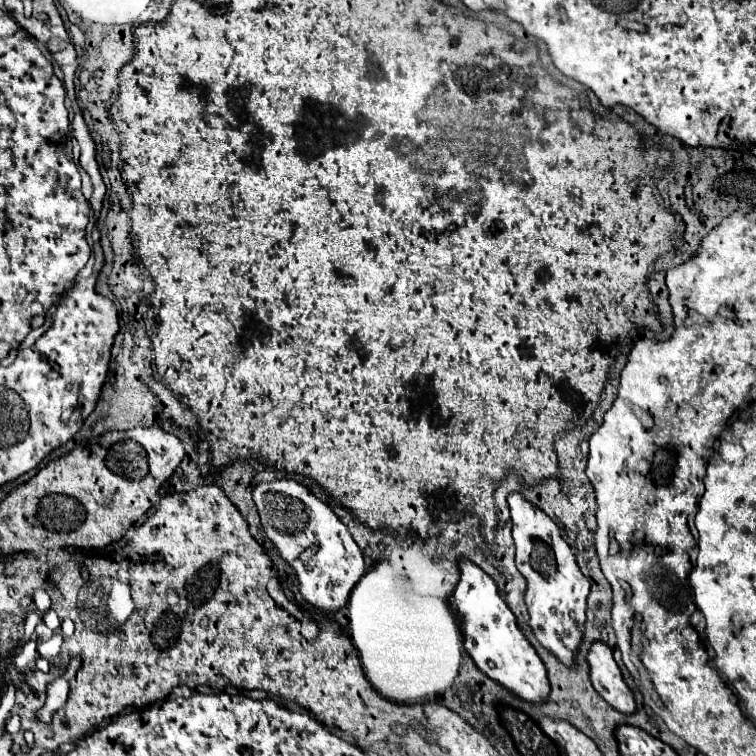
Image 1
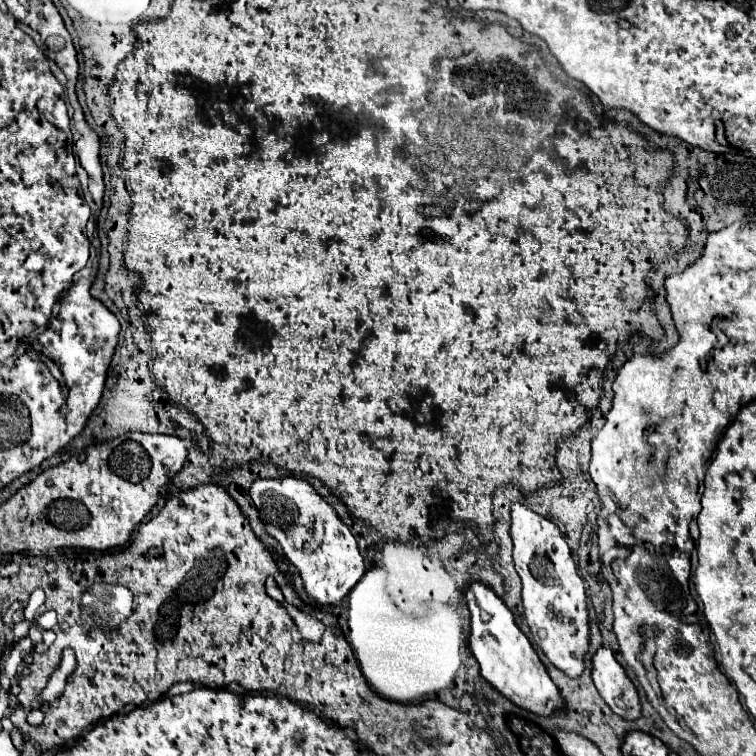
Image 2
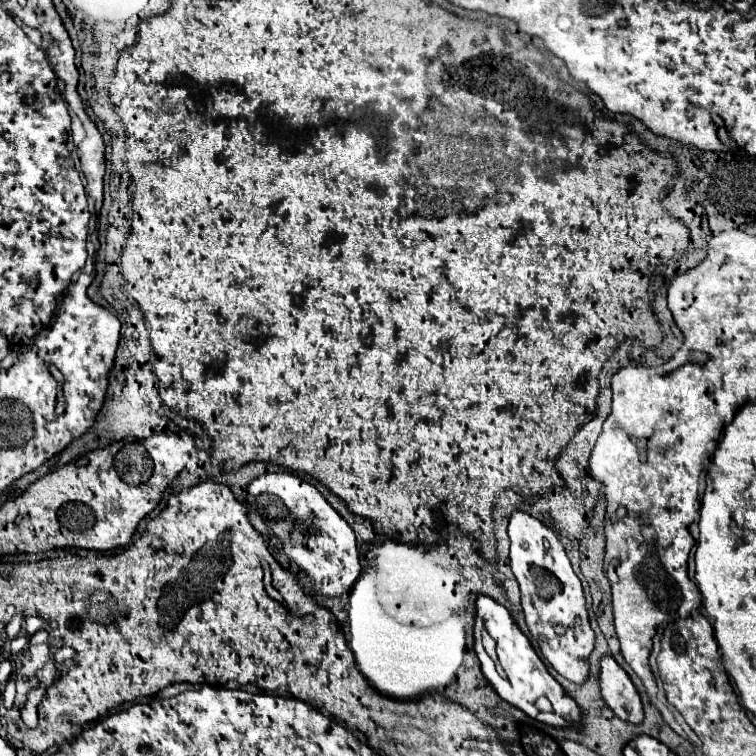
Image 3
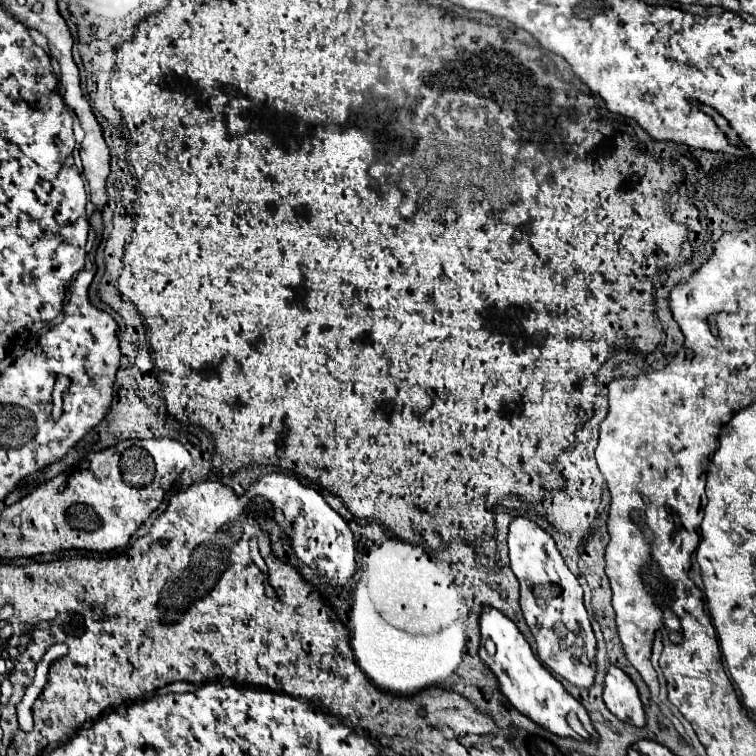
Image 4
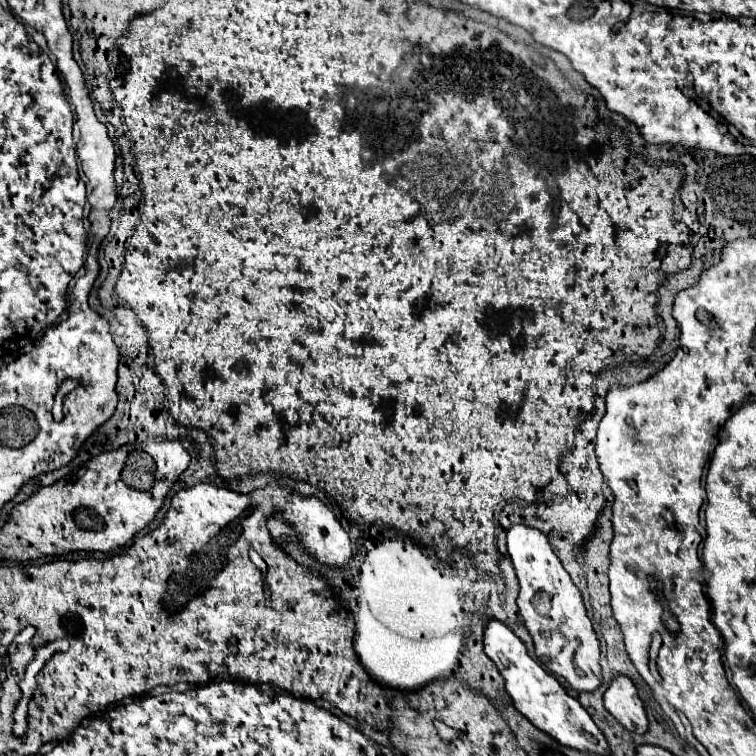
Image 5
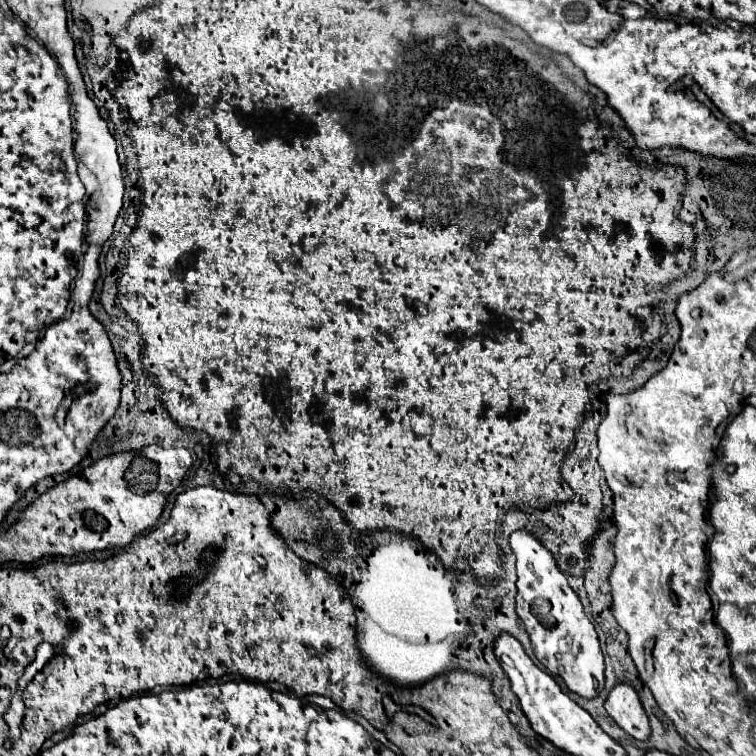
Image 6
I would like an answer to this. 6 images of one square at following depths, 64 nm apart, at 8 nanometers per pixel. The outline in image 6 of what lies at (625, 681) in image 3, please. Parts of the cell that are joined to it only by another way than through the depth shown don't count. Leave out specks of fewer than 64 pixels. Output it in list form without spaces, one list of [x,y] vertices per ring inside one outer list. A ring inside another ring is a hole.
[[[618,682],[608,698],[606,698],[606,712],[614,718],[614,722],[626,730],[636,740],[646,740],[650,736],[648,716],[642,708],[642,702],[634,688],[626,682]]]

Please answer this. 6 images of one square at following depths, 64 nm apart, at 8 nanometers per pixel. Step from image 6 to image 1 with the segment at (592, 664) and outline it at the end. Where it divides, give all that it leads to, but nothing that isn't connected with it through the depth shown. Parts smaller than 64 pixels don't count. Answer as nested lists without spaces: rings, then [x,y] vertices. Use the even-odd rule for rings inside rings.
[[[520,492],[508,496],[508,506],[512,514],[512,538],[516,544],[516,566],[528,582],[526,606],[530,626],[546,650],[558,656],[566,666],[574,666],[574,654],[582,640],[586,622],[590,582],[580,572],[572,548],[560,536],[558,524],[546,512],[528,502]]]

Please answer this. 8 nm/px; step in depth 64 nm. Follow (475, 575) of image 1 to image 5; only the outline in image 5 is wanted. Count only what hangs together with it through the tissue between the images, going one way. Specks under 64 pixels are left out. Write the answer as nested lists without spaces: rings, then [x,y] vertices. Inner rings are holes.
[[[490,618],[484,628],[484,652],[502,674],[506,682],[506,692],[510,694],[514,708],[522,712],[536,728],[550,734],[564,746],[572,746],[572,748],[588,750],[596,754],[608,754],[608,742],[598,730],[598,726],[594,724],[594,720],[590,718],[590,714],[582,708],[582,704],[576,698],[572,698],[560,686],[560,682],[552,674],[548,674],[536,660],[530,658],[524,642],[512,632],[512,628],[508,628],[504,622],[496,618]],[[582,730],[590,732],[594,740],[588,740],[582,734]]]

